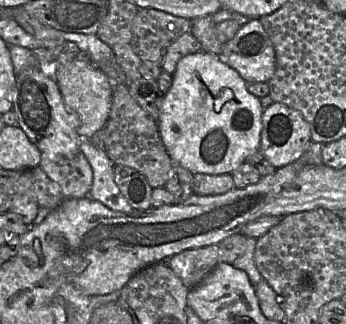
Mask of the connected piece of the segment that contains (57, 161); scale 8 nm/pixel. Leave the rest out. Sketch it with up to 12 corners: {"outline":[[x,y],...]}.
{"outline":[[41,152],[39,166],[65,198],[89,196],[93,170],[72,158]]}

